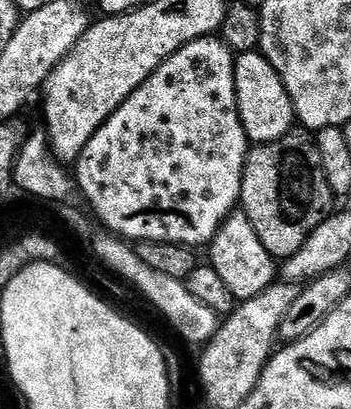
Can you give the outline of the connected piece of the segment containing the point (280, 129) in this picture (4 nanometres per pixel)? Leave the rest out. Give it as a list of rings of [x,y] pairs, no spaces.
[[[242,52],[237,55],[234,83],[238,92],[238,114],[242,117],[251,143],[278,142],[293,131],[290,130],[296,126],[293,100],[282,76],[261,52]]]

